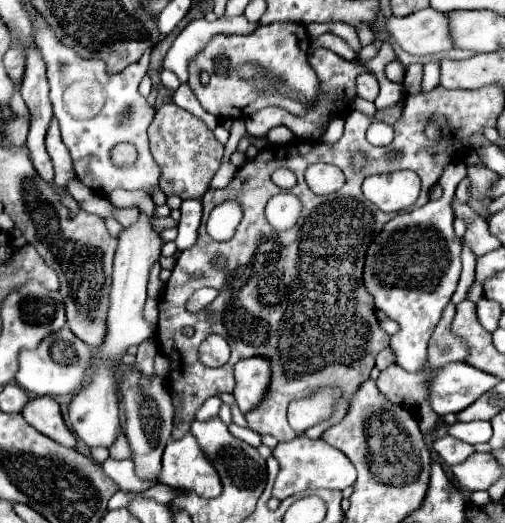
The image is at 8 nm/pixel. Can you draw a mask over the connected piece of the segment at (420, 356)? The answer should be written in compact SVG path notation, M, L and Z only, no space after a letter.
M451 162L443 176L441 200L429 200L425 206L397 214L367 250L363 280L375 298L377 310L395 320L401 330L391 336L391 348L397 364L409 372L419 372L427 358L427 342L441 320L445 306L457 288L461 276L461 238L453 232L453 196L457 184L467 176L463 162Z

